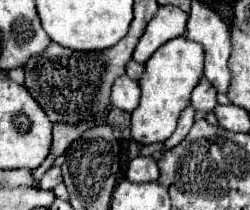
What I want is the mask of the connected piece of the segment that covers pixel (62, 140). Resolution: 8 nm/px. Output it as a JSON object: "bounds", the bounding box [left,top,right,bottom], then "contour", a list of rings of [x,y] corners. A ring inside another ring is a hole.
{"bounds":[32,123,88,181],"contour":[[[82,123],[82,125],[76,125],[76,127],[72,127],[72,125],[54,125],[52,149],[50,149],[48,157],[44,159],[44,163],[42,163],[38,169],[32,171],[32,173],[34,173],[34,181],[40,181],[42,175],[46,173],[46,169],[50,169],[50,167],[54,165],[56,157],[60,157],[60,155],[68,149],[68,145],[70,145],[72,141],[76,141],[86,129],[88,129],[88,123]]]}

